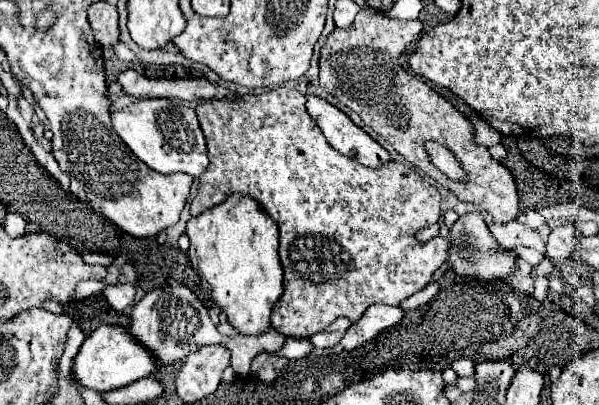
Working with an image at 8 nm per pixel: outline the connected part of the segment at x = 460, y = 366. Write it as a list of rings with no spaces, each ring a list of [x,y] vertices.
[[[457,359],[451,369],[459,375],[459,377],[473,377],[475,375],[475,363],[471,359]]]

